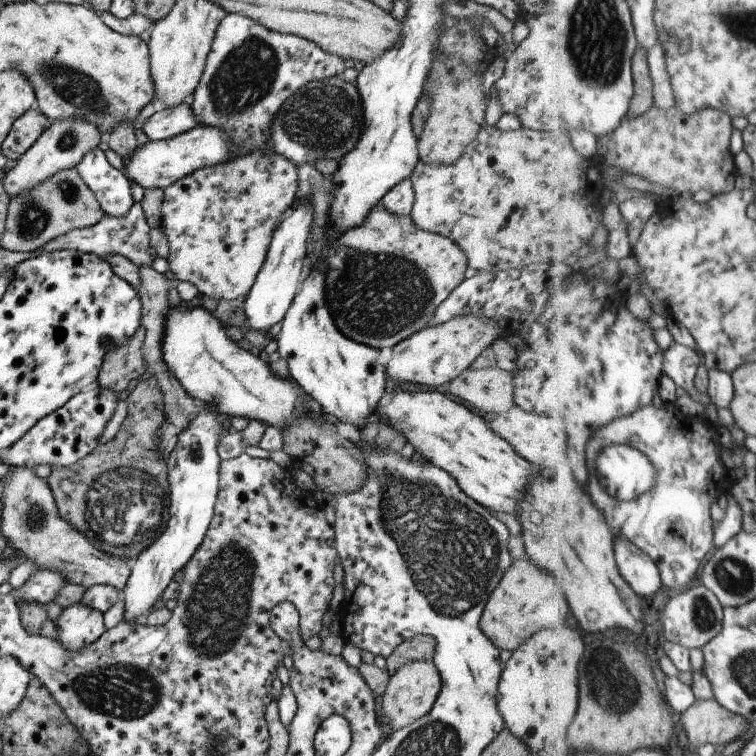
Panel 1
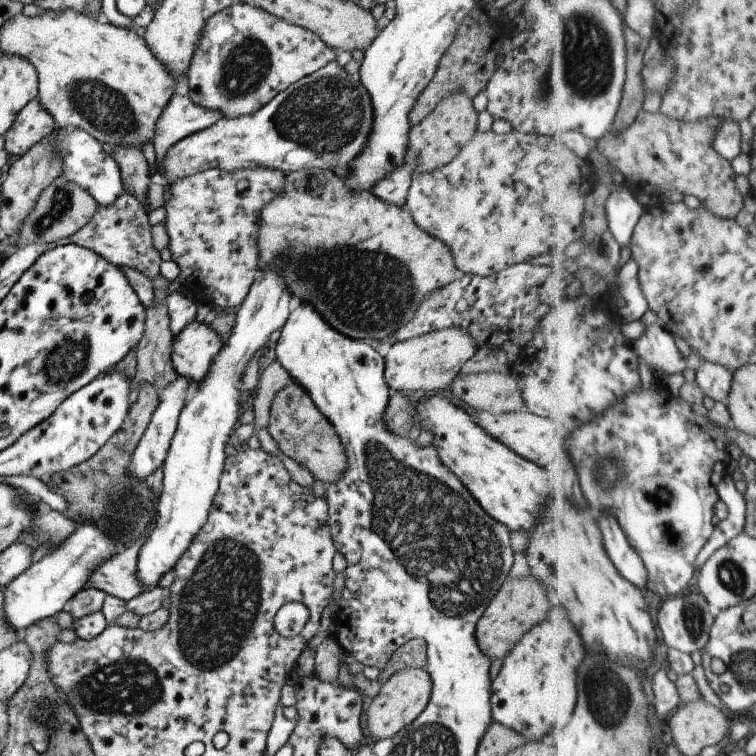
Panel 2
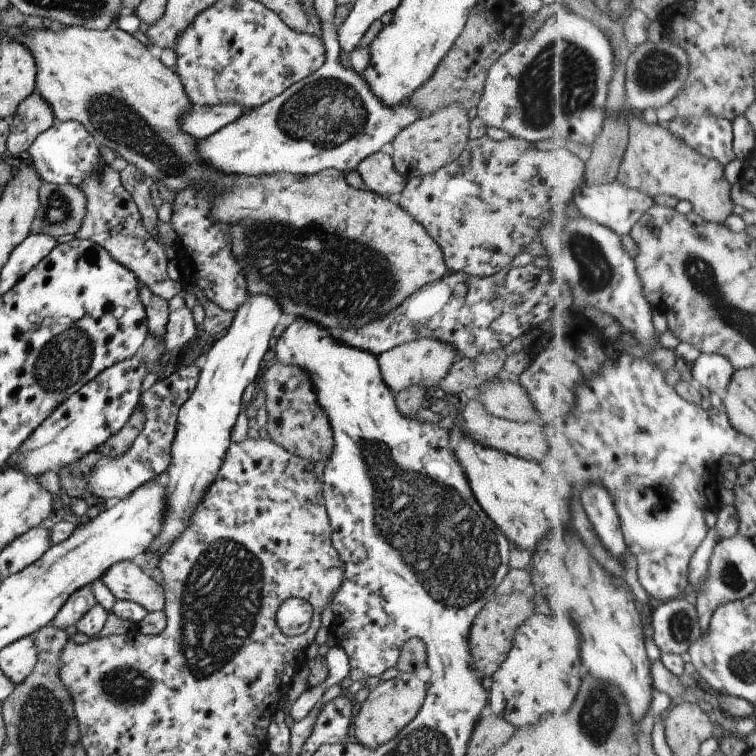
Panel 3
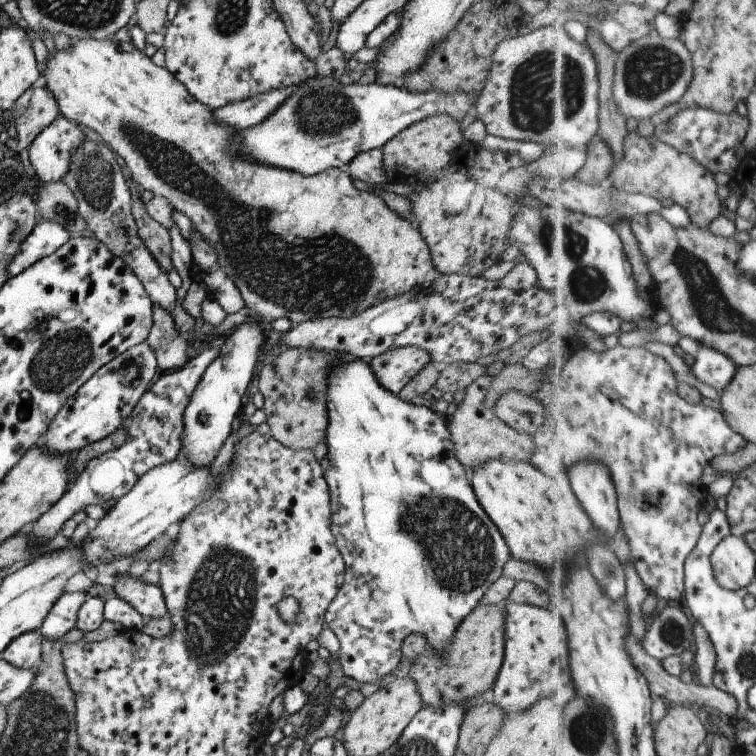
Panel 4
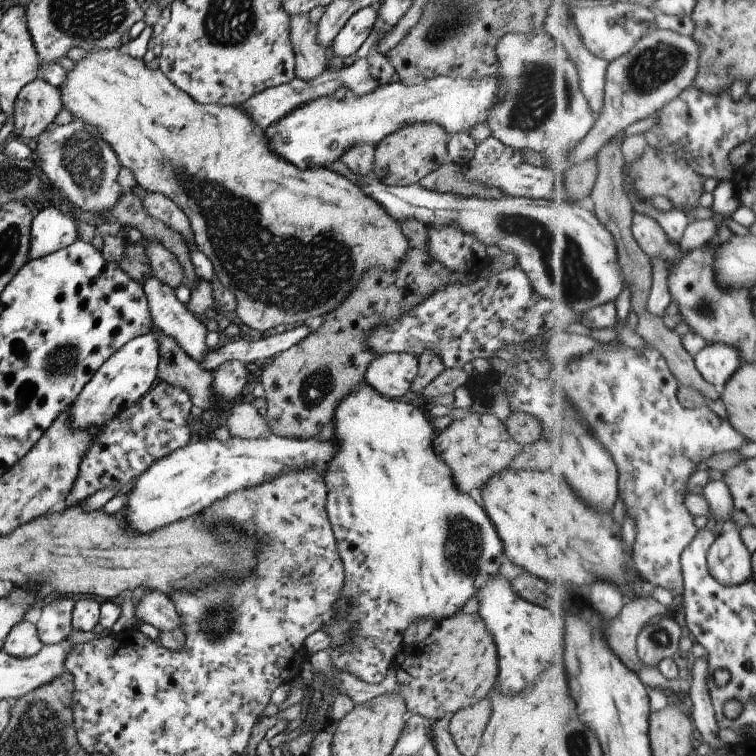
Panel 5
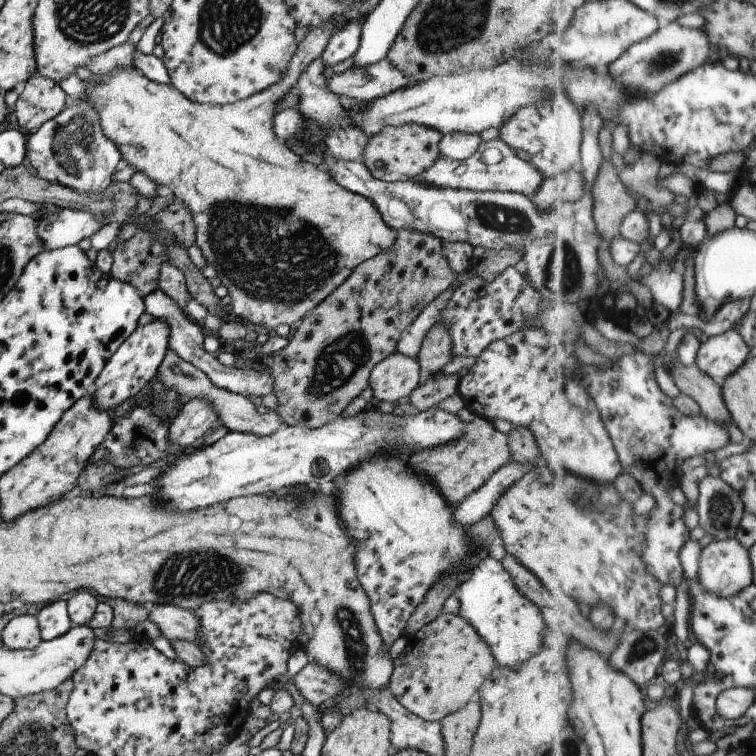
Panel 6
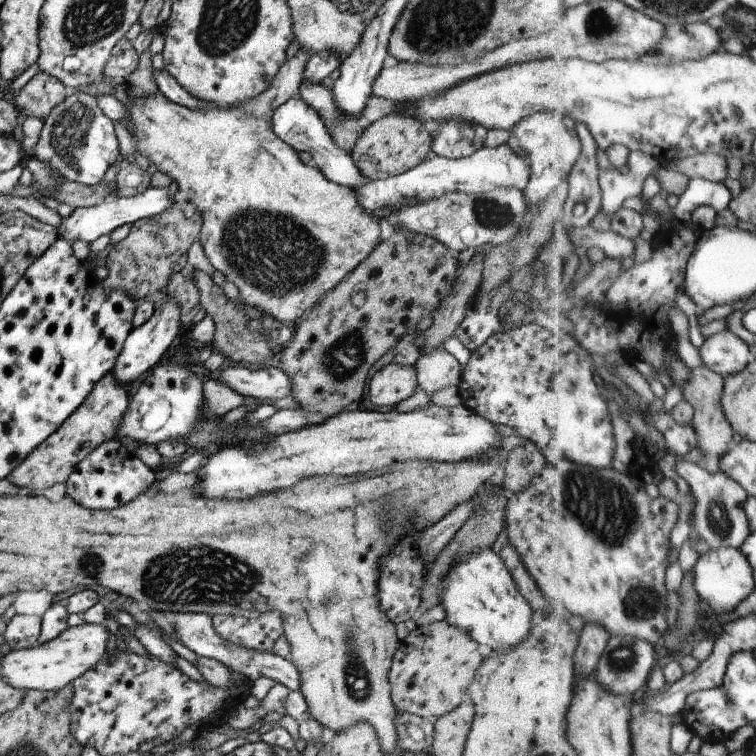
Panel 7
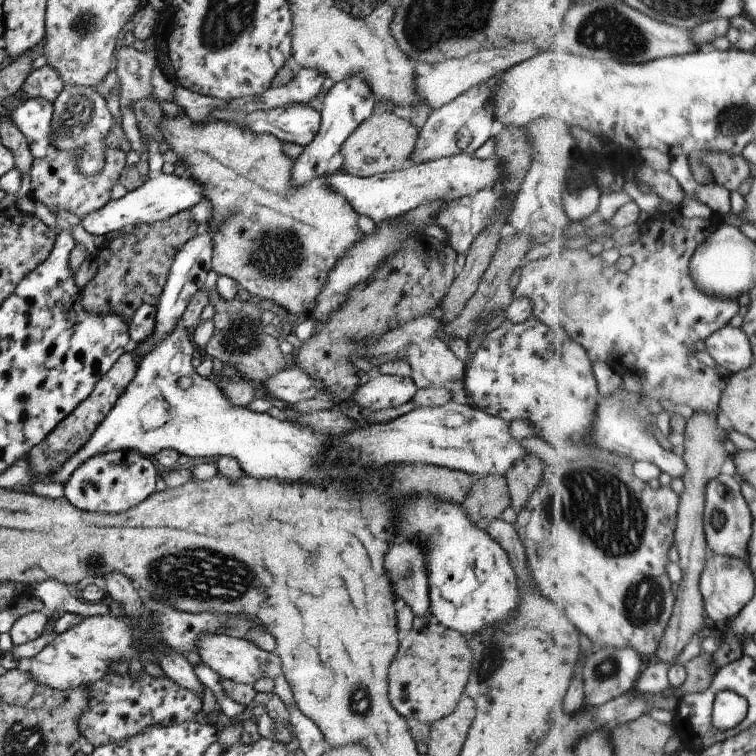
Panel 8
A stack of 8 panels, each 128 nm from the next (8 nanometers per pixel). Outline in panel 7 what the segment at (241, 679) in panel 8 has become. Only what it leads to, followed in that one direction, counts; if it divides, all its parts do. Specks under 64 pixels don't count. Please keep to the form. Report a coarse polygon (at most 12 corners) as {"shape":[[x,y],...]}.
{"shape":[[178,612],[178,639],[248,683],[266,676],[300,692],[300,674],[274,652],[240,648],[216,634],[207,613]]}

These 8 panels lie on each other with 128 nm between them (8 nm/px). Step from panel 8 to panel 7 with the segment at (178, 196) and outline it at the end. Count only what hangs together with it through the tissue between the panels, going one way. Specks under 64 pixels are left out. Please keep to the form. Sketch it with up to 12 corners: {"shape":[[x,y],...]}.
{"shape":[[168,187],[75,207],[58,238],[92,242],[174,206]]}

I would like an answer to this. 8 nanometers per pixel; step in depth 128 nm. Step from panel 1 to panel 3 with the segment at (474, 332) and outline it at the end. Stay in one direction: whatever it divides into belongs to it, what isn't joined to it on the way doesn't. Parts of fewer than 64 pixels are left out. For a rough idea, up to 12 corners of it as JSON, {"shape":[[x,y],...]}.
{"shape":[[420,338],[379,354],[396,394],[440,384],[458,358],[454,346]]}

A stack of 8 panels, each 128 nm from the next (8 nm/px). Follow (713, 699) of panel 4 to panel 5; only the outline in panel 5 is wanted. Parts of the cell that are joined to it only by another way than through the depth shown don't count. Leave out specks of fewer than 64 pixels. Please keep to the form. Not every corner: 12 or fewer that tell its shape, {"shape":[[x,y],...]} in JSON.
{"shape":[[653,597],[628,600],[606,638],[650,688],[674,700],[691,694],[692,680],[670,680],[640,658],[642,630],[662,616]]}

